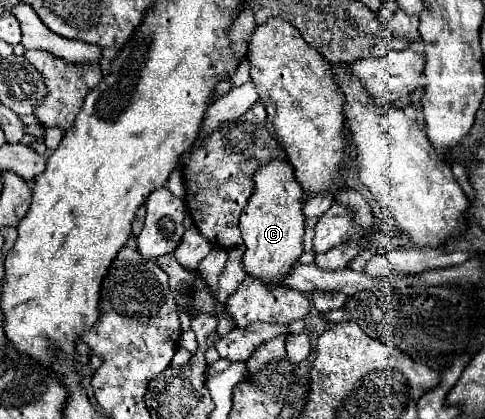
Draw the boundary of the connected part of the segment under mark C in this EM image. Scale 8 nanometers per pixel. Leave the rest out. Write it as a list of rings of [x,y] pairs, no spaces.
[[[272,160],[268,166],[262,166],[256,172],[254,182],[256,190],[240,216],[240,230],[246,244],[242,266],[248,276],[266,286],[282,286],[282,280],[290,274],[302,254],[302,190],[296,182],[294,168],[286,160]]]

